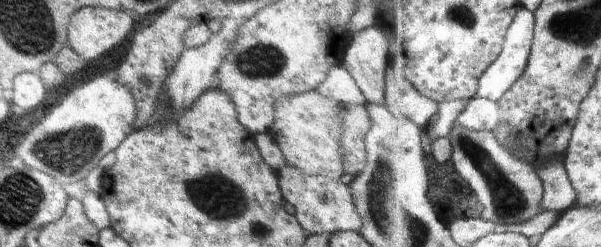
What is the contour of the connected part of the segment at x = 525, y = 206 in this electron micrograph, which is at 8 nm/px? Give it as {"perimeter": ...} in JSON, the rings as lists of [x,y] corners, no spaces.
{"perimeter":[[[457,126],[449,138],[454,145],[452,161],[456,171],[469,181],[469,185],[483,203],[485,221],[503,224],[505,227],[522,228],[523,223],[546,212],[546,185],[538,169],[504,146],[493,132],[474,132]]]}

